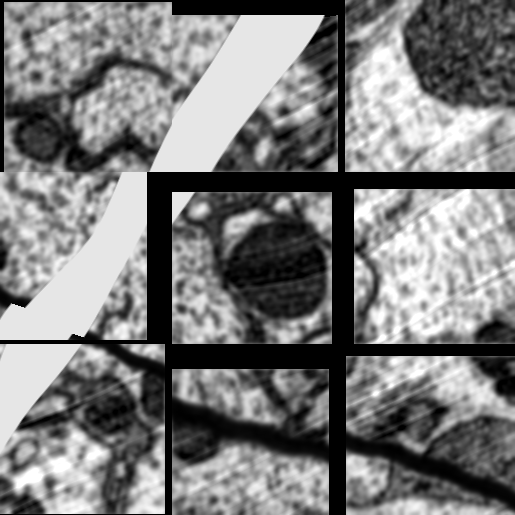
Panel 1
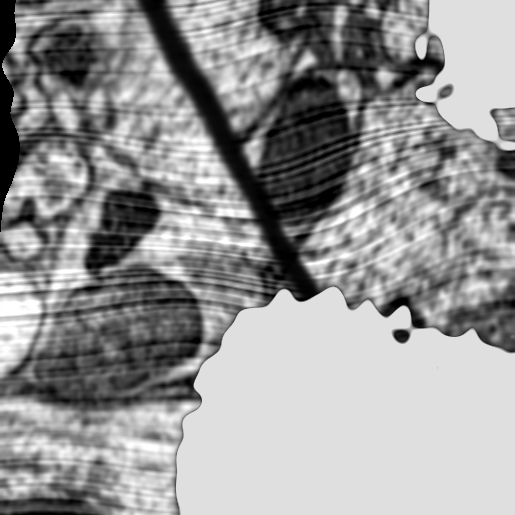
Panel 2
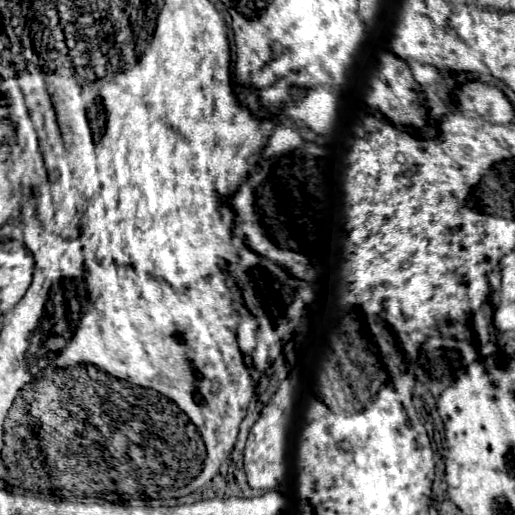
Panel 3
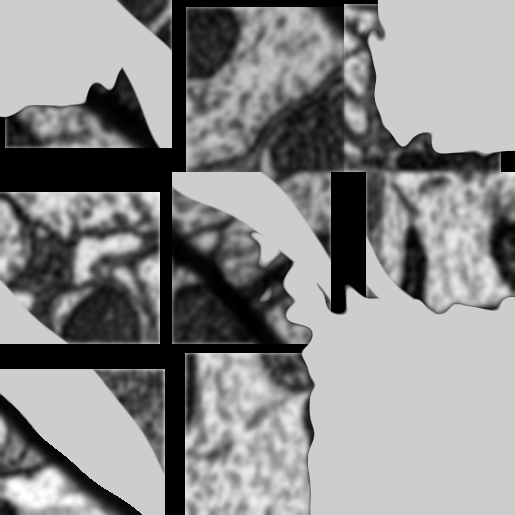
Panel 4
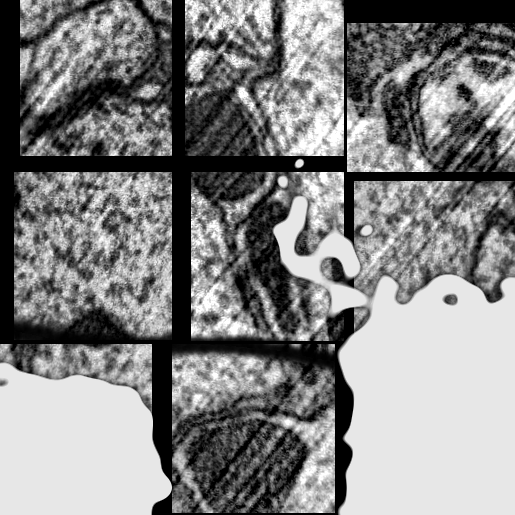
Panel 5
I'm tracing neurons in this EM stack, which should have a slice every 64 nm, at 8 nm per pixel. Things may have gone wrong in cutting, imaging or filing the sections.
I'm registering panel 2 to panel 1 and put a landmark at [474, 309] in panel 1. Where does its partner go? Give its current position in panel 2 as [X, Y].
[165, 175]

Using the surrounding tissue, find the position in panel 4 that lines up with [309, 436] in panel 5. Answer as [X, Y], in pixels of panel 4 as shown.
[34, 501]

